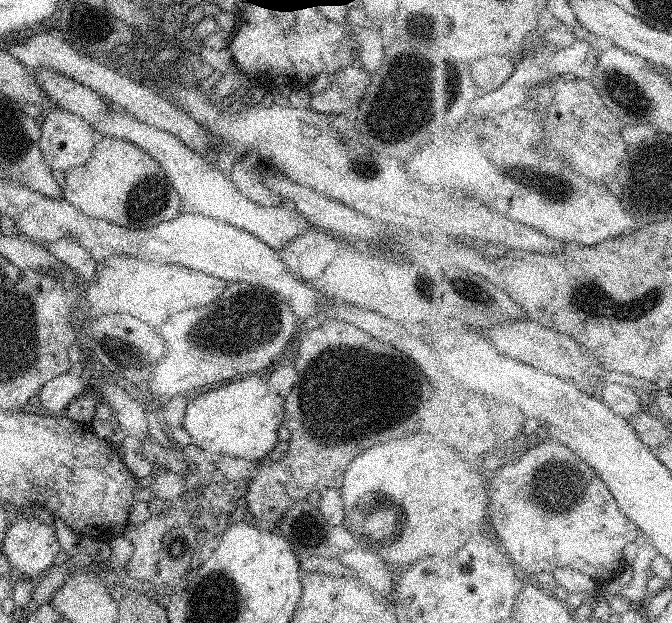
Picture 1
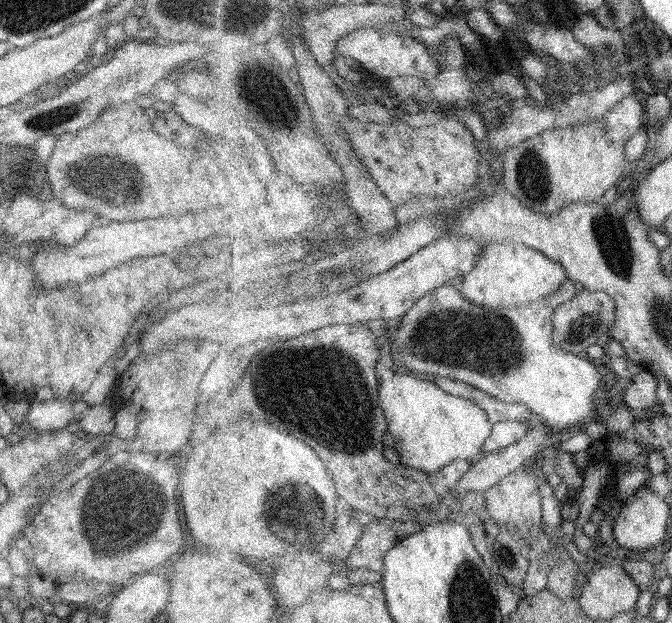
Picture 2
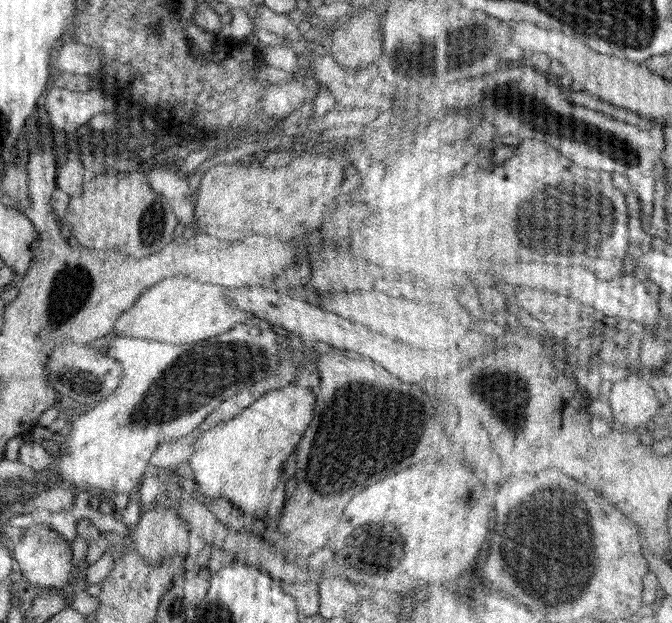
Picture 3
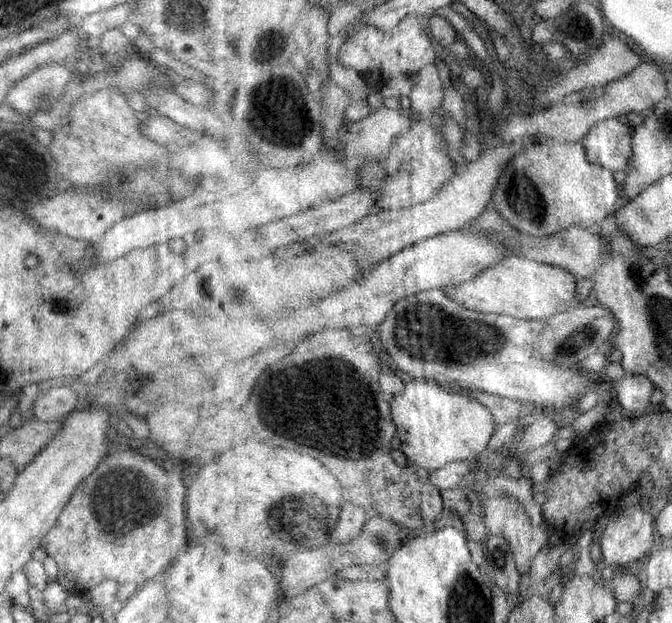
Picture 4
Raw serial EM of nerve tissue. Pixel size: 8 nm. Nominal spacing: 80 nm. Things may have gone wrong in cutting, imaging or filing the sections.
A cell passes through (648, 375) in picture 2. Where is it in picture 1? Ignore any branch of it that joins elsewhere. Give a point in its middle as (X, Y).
(63, 389)

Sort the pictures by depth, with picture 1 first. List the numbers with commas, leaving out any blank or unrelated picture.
1, 4, 2, 3

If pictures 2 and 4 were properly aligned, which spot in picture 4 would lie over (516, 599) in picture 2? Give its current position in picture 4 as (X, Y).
(510, 605)

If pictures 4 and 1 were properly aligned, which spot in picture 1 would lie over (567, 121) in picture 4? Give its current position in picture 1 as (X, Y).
(101, 118)

